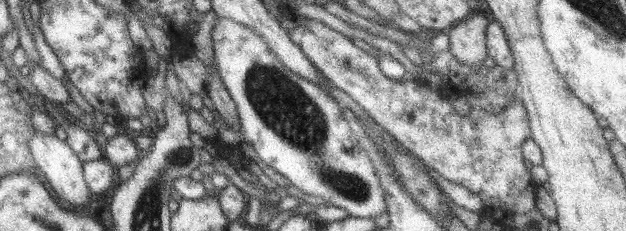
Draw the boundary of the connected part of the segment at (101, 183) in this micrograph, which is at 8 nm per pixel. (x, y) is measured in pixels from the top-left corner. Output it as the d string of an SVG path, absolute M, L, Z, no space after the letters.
M104 157L83 162L83 179L92 196L106 196L119 183L117 168Z

